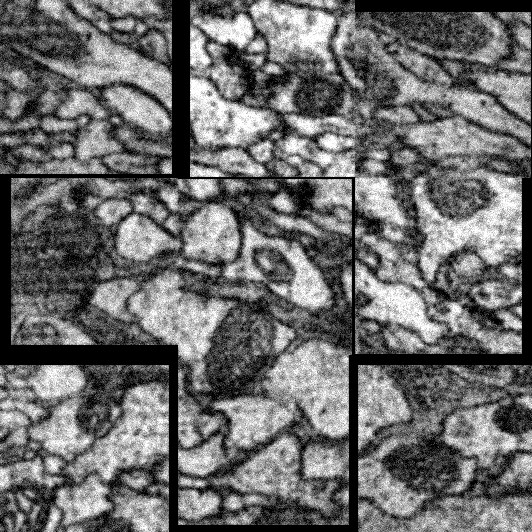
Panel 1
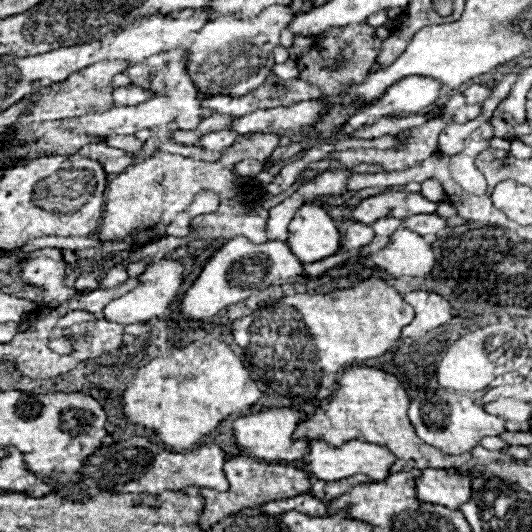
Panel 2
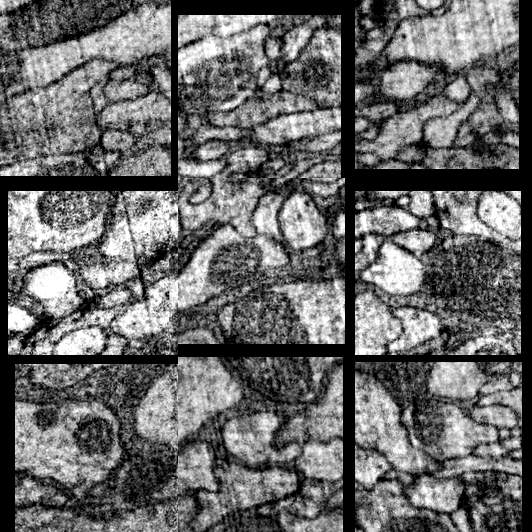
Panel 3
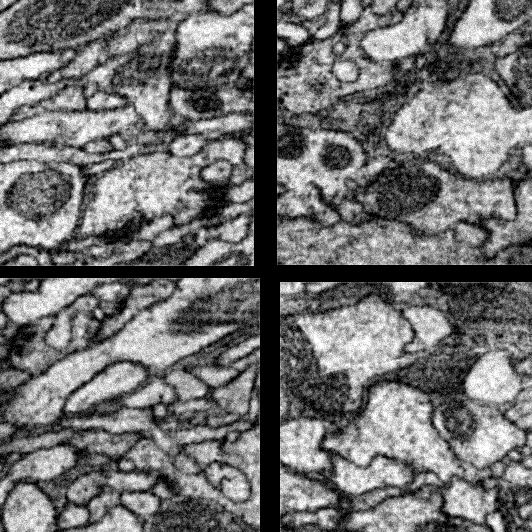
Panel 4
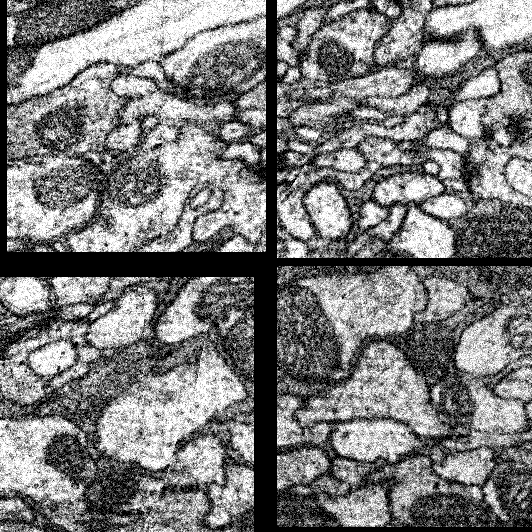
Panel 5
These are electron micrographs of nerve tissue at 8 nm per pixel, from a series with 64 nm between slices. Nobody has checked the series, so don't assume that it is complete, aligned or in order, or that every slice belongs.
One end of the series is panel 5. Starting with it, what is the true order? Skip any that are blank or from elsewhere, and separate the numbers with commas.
5, 3, 2, 4, 1

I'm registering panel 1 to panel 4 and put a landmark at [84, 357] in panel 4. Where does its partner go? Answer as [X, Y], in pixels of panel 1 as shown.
[156, 73]

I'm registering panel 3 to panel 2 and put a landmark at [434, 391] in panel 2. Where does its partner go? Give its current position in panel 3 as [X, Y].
[424, 398]

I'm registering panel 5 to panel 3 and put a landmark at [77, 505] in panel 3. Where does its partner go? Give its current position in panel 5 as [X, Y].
[44, 519]

